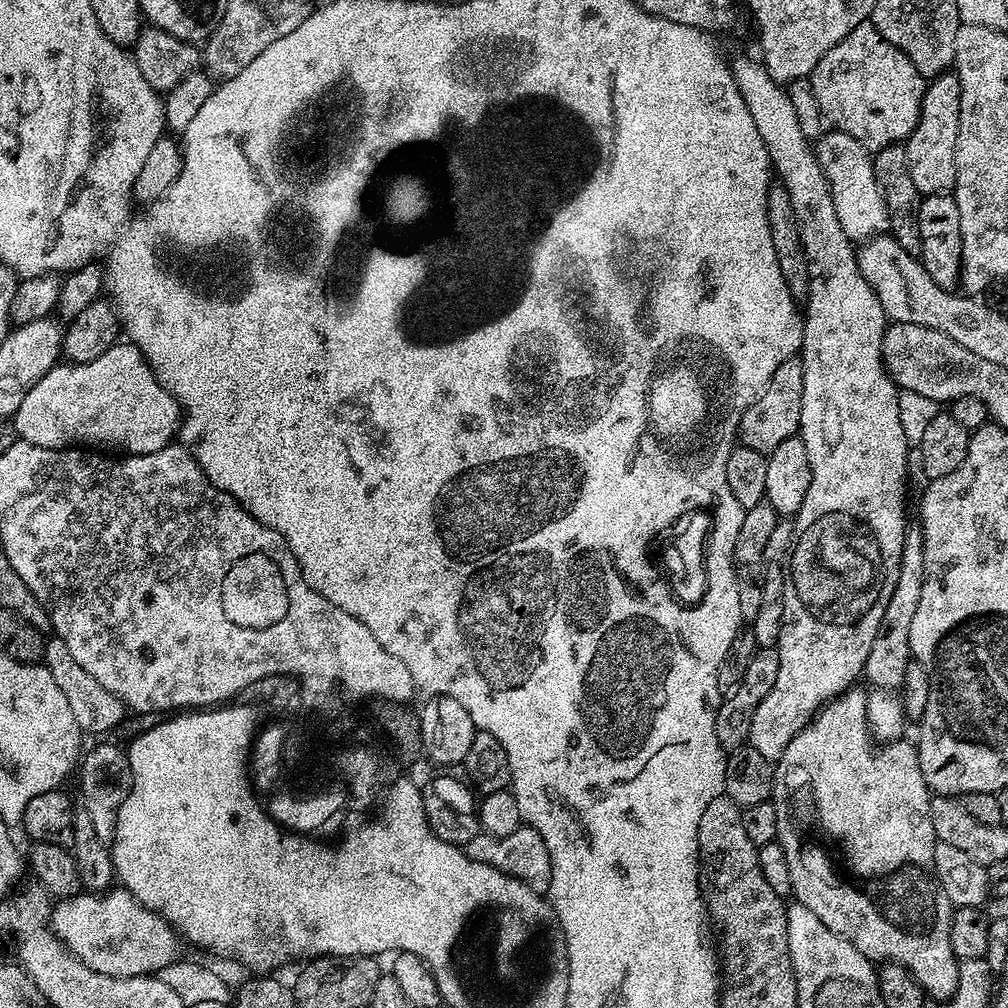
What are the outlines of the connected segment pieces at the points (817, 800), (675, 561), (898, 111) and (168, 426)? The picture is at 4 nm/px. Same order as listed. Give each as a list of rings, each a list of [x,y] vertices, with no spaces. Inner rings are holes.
[[[853,686],[843,692],[841,696],[835,696],[834,699],[829,700],[813,716],[811,722],[792,739],[790,746],[786,746],[786,750],[779,760],[775,761],[770,799],[778,814],[776,840],[782,846],[782,850],[786,850],[786,862],[790,866],[790,882],[795,903],[814,910],[814,914],[818,914],[818,919],[824,925],[830,926],[830,930],[834,930],[834,934],[846,938],[846,942],[853,944],[867,960],[900,964],[906,970],[910,970],[910,974],[920,983],[920,987],[931,999],[933,996],[937,1002],[943,1002],[950,999],[958,990],[960,961],[956,959],[954,950],[950,946],[950,922],[954,905],[946,898],[934,870],[934,850],[938,841],[932,821],[930,789],[928,783],[922,778],[922,770],[918,766],[915,743],[907,744],[907,739],[904,738],[884,742],[879,746],[874,743],[874,737],[868,730],[868,719],[866,718],[867,698],[868,692],[865,689]]]
[[[696,504],[696,508],[680,512],[676,520],[668,520],[664,528],[656,528],[656,532],[648,536],[649,544],[644,544],[648,568],[652,568],[656,580],[668,588],[668,596],[672,596],[676,604],[684,604],[684,608],[704,604],[704,592],[708,592],[708,548],[704,548],[704,568],[696,568],[696,556],[700,556],[696,548],[700,548],[704,540],[716,540],[712,532],[716,532],[716,504]]]
[[[871,22],[854,26],[854,30],[850,30],[850,34],[842,38],[842,42],[826,50],[818,66],[814,66],[810,81],[823,119],[835,131],[850,134],[850,138],[862,142],[862,146],[870,153],[907,141],[908,135],[920,121],[926,78],[917,70],[914,62],[910,62],[910,58],[906,58],[906,54],[898,50],[898,46],[886,42],[886,38],[878,34]]]
[[[117,342],[106,354],[90,362],[57,363],[22,398],[14,417],[14,432],[19,439],[43,448],[95,446],[100,450],[115,450],[120,454],[137,456],[154,454],[177,439],[182,423],[180,403],[158,382],[148,359],[131,342]]]

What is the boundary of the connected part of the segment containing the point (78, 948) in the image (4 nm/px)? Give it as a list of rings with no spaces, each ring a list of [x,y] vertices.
[[[109,890],[103,894],[81,894],[65,896],[57,899],[52,905],[50,927],[52,933],[62,941],[90,970],[98,970],[98,974],[110,974],[114,978],[130,978],[131,976],[150,976],[159,974],[166,966],[175,963],[181,955],[181,937],[171,924],[167,924],[159,914],[151,912],[142,902],[138,902],[127,890]]]

